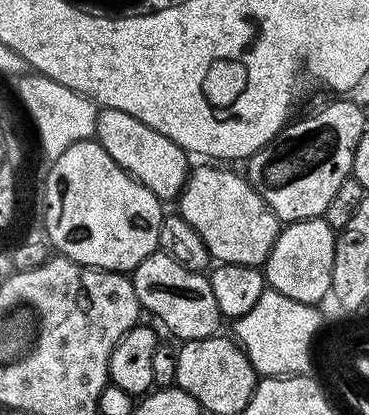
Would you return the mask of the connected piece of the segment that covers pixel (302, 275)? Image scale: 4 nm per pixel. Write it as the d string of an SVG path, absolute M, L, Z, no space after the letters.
M307 218L303 222L292 222L284 225L280 229L265 263L265 277L268 287L289 296L289 300L319 304L323 297L328 297L331 294L336 237L336 231L331 230L329 224L324 222L322 218Z

